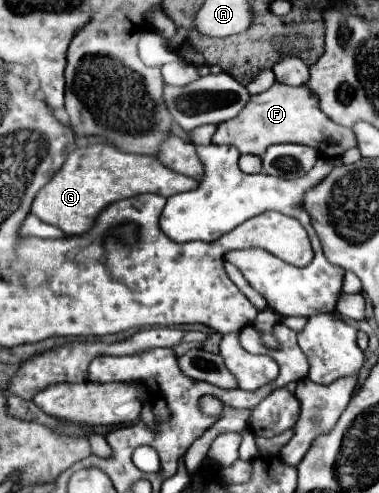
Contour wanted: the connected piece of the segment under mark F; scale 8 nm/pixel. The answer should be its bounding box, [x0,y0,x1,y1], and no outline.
[213,83,357,157]

